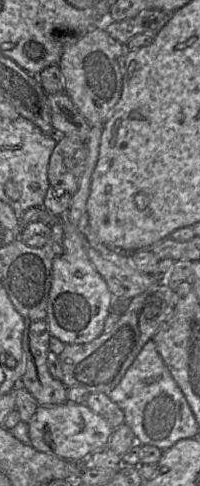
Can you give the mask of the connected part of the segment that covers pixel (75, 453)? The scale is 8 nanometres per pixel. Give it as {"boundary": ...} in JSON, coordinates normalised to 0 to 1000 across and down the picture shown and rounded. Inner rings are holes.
{"boundary":[[[360,827],[195,835],[145,870],[145,897],[165,922],[395,953],[420,953],[480,926],[535,920],[565,887],[545,870],[430,831]]]}

